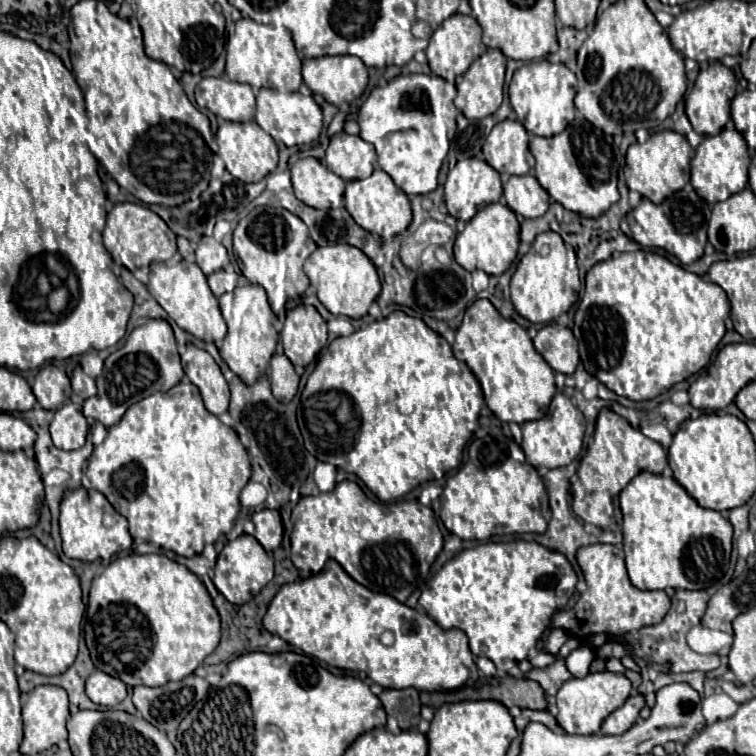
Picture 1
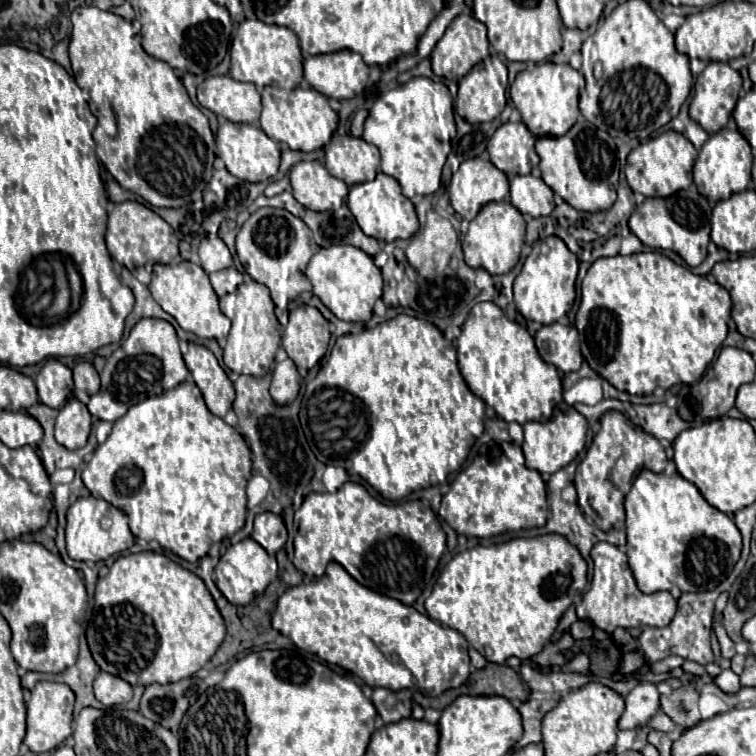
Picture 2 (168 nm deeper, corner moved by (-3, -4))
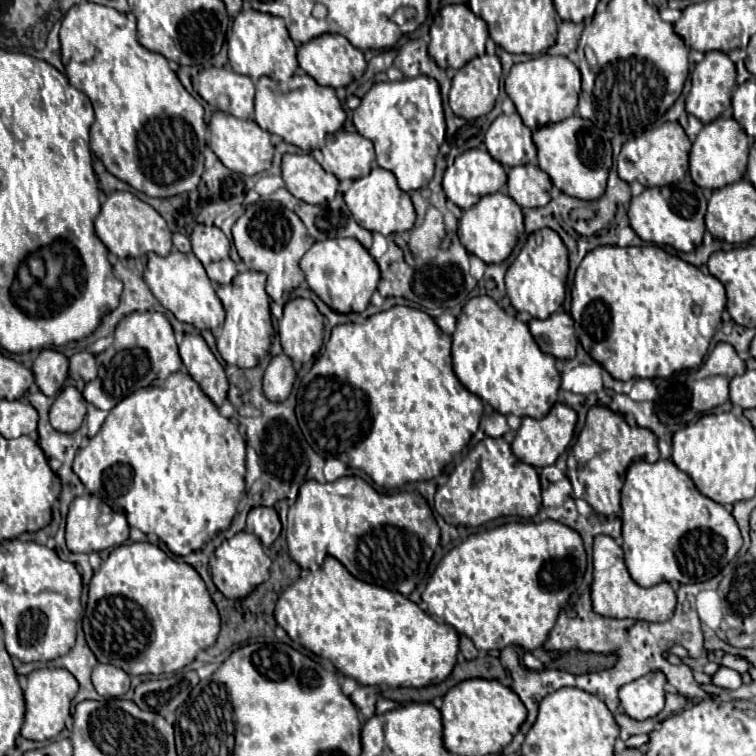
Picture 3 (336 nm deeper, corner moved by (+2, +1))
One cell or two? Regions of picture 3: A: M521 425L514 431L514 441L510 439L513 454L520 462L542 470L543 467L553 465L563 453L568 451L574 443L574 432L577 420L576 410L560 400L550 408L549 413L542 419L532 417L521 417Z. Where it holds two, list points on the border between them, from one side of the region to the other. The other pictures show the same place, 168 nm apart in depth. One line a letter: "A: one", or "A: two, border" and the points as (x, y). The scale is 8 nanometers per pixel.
A: one

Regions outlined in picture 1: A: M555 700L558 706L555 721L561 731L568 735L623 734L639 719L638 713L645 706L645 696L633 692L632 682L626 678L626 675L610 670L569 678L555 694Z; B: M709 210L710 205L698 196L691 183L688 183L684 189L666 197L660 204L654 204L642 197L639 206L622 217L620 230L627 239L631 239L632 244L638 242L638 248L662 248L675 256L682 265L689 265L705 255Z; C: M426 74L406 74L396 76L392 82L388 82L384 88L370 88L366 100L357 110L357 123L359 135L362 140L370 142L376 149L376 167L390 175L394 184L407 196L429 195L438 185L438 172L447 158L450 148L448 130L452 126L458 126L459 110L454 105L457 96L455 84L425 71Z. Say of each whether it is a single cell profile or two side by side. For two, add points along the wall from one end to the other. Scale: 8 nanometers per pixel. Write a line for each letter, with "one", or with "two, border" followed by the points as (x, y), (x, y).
A: two, border (634, 693), (601, 722), (599, 732)
B: one
C: one

